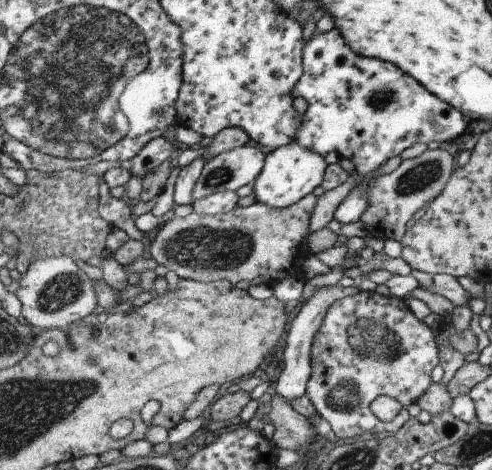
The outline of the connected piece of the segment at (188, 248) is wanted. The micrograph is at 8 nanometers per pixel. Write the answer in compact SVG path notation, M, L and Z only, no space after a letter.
M313 193L288 208L274 208L266 203L238 207L234 212L210 216L193 212L187 217L165 217L152 237L152 257L168 266L181 279L205 283L242 280L274 283L296 276L304 258L302 244L308 238L308 222L318 197Z

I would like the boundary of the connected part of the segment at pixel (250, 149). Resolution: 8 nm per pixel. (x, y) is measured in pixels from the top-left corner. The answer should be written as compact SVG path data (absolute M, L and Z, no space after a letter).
M243 146L214 156L196 184L194 202L213 194L237 192L246 184L256 183L267 159L268 154L260 146Z

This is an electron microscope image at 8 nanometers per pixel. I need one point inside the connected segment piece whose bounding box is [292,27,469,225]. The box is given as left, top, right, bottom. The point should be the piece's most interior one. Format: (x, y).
(366, 110)

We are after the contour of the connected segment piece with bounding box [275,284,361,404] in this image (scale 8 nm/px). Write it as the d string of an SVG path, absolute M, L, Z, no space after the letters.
M338 284L323 286L317 289L311 298L302 304L300 312L298 312L297 317L293 320L291 329L286 336L287 366L275 389L277 392L280 392L290 404L294 404L298 398L302 398L304 393L307 392L307 382L312 372L312 360L310 356L312 352L312 342L314 342L314 338L316 338L316 332L318 332L318 329L324 324L324 318L326 318L328 308L335 302L342 300L342 298L354 296L360 291L360 288L354 285L351 287L343 287Z

